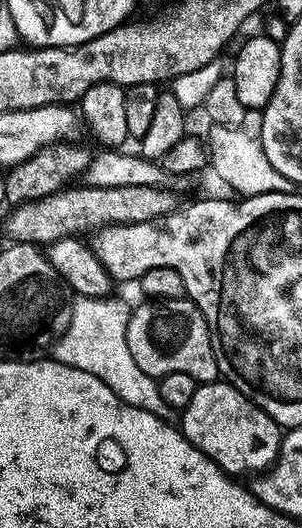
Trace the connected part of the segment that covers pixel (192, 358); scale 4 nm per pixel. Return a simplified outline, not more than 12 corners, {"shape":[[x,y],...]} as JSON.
{"shape":[[178,297],[130,310],[133,360],[156,379],[220,380],[211,332]]}

